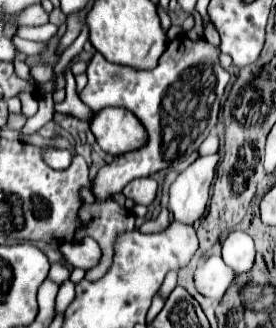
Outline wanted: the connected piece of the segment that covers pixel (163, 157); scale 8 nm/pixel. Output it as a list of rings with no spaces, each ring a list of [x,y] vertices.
[[[186,33],[178,35],[176,39],[168,41],[158,65],[154,69],[132,69],[132,67],[124,67],[124,65],[116,65],[106,61],[102,55],[94,55],[90,61],[90,69],[86,71],[88,75],[88,83],[86,87],[78,93],[80,101],[84,105],[88,105],[92,111],[100,111],[104,107],[126,107],[128,111],[132,111],[140,123],[144,125],[146,133],[148,133],[148,141],[144,143],[144,147],[132,151],[132,153],[124,153],[114,157],[114,161],[110,165],[104,165],[96,179],[94,179],[94,193],[100,199],[108,199],[114,193],[120,193],[122,187],[126,183],[130,183],[132,179],[138,177],[150,177],[166,167],[172,167],[172,163],[180,163],[188,157],[188,153],[194,153],[200,143],[206,139],[206,135],[210,133],[210,129],[216,125],[218,113],[220,113],[220,99],[218,95],[224,95],[224,89],[230,81],[230,73],[220,65],[220,49],[212,43],[208,43],[206,39],[188,39]]]

